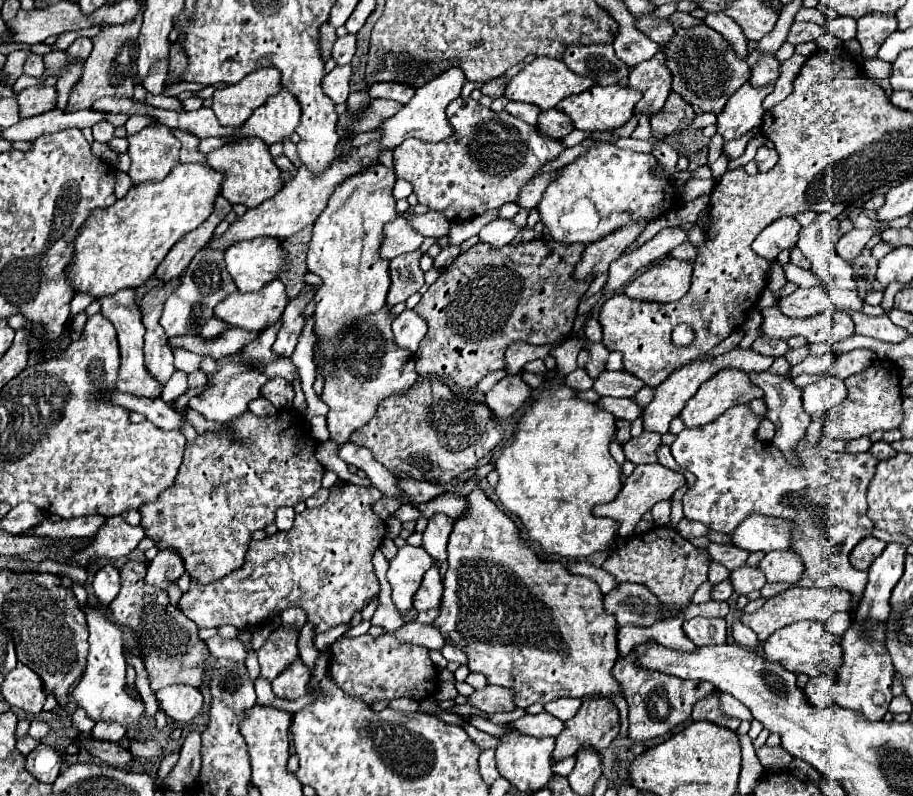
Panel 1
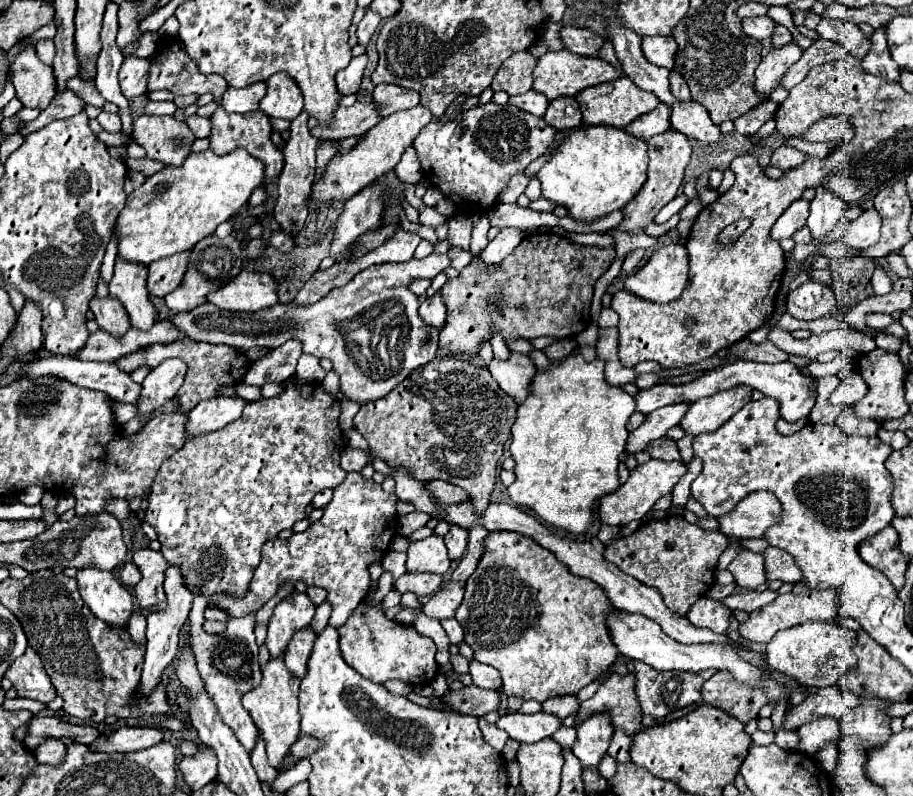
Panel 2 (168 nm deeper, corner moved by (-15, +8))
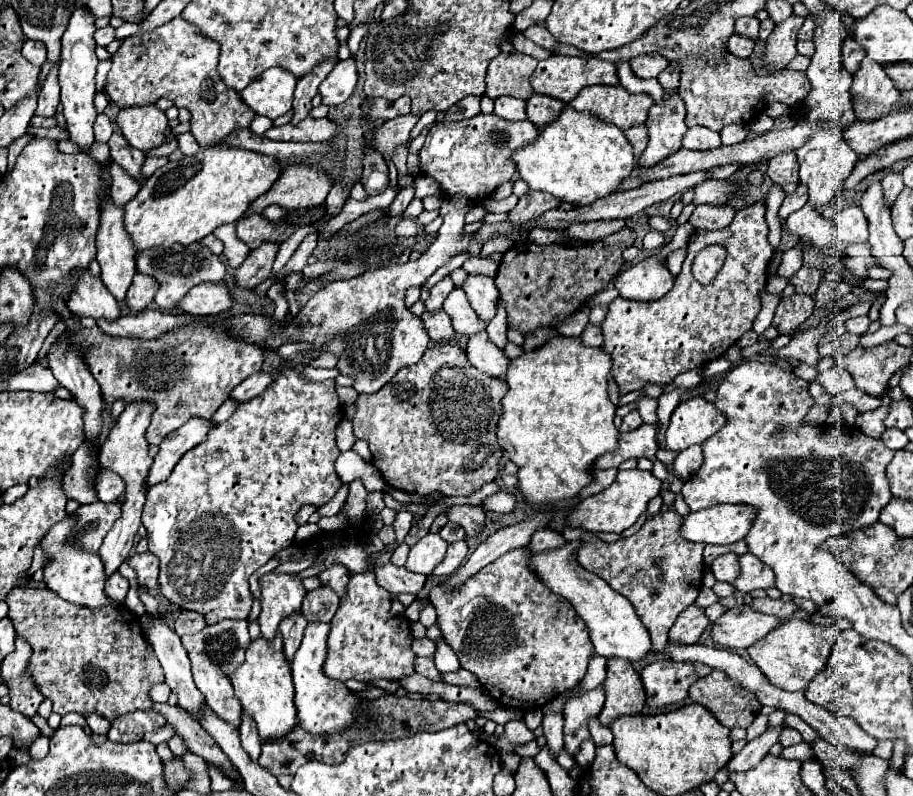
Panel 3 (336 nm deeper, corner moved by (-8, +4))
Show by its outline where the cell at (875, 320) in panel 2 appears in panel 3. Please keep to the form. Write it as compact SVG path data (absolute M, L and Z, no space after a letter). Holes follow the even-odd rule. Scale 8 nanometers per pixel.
M855 317L855 319L847 319L845 323L845 331L855 335L863 335L867 327L869 327L869 317Z

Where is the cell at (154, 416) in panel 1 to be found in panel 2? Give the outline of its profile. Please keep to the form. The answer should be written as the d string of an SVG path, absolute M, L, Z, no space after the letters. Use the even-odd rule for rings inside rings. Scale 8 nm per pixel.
M44 357L40 359L38 363L34 363L26 373L24 377L40 377L40 375L56 375L56 377L62 377L62 379L68 379L70 383L76 383L80 387L88 387L88 389L98 389L98 391L104 391L106 395L110 395L114 401L120 401L120 403L132 403L136 405L138 399L140 399L140 393L142 393L142 385L134 383L130 379L128 373L120 371L114 363L92 363L92 361L80 361L80 359L74 359L74 357Z

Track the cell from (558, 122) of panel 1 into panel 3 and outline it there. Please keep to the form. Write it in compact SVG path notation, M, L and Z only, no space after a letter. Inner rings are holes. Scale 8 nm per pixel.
M533 93L527 101L527 119L533 121L537 127L543 127L555 121L561 109L563 109L563 103L559 99Z

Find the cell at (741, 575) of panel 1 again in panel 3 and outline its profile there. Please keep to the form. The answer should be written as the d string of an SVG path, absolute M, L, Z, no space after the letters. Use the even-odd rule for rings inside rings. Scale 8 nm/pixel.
M727 553L727 555L719 555L713 563L711 563L711 571L715 575L717 581L727 581L731 583L737 577L737 555L735 553Z

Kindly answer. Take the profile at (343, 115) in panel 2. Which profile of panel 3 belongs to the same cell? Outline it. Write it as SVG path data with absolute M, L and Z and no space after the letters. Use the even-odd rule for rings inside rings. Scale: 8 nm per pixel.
M305 117L301 123L293 125L287 123L283 127L271 127L263 133L263 137L273 141L299 141L299 143L319 143L327 141L337 133L337 125L331 123L327 117L311 119Z

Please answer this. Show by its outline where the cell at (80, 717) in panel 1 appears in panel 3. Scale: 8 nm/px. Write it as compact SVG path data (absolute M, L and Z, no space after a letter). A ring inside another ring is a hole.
M89 715L89 717L85 717L85 719L87 719L87 725L91 727L93 733L107 735L107 731L109 731L109 721L107 721L105 717L101 717L101 715Z

